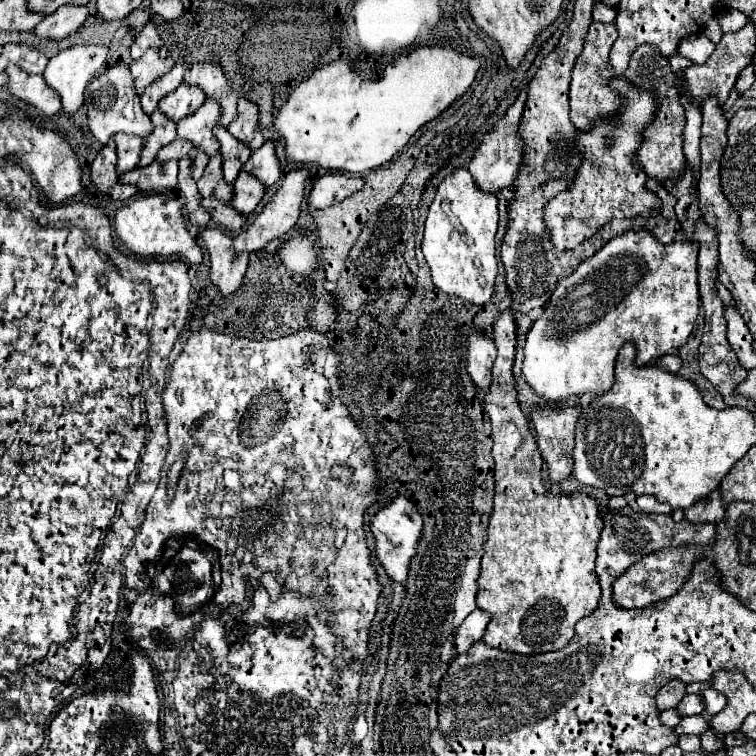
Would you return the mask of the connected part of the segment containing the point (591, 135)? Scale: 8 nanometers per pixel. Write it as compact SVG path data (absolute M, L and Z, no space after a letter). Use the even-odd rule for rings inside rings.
M622 77L610 79L608 85L624 95L624 111L620 111L620 115L612 115L612 119L600 119L600 123L594 123L592 131L576 131L576 151L582 155L576 179L568 191L552 197L544 207L544 223L552 245L558 251L574 249L610 219L648 215L650 209L656 211L656 207L660 207L660 199L646 189L646 173L638 163L634 163L644 127L648 127L648 123L652 123L652 115L656 115L656 95L652 95L652 91L632 87L632 83Z

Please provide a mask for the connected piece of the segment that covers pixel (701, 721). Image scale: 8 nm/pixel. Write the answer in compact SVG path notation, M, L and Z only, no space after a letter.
M690 715L690 717L682 717L674 729L678 735L684 735L684 733L702 735L704 731L710 729L710 723L708 723L708 719L704 719L704 715Z

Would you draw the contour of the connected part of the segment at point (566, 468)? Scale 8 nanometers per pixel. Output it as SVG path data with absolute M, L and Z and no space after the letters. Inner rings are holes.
M564 407L558 411L534 409L532 423L540 435L538 449L542 459L548 463L550 481L560 483L572 473L572 449L574 449L574 429L578 423L580 411L576 407Z

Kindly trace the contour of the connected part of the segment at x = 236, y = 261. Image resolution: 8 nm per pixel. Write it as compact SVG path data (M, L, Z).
M214 227L202 231L202 243L210 255L210 281L222 295L234 293L246 273L248 255L236 255L232 249L232 239Z

